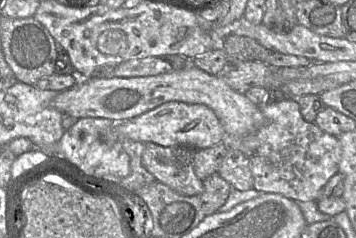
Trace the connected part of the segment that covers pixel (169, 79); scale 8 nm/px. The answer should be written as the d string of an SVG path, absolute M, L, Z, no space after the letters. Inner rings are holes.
M196 66L154 76L80 78L73 87L59 92L51 101L51 106L77 119L95 117L127 121L170 101L203 104L212 109L223 126L228 146L233 146L236 140L255 132L264 124L259 105L251 102L245 94L233 90L221 75L209 74Z

